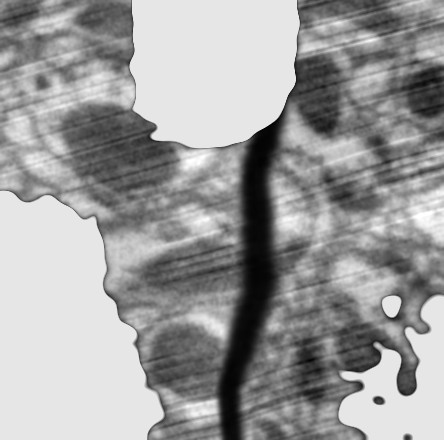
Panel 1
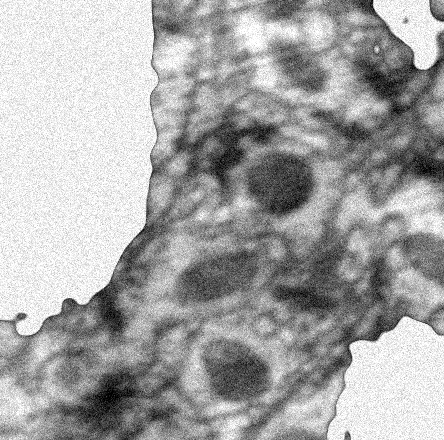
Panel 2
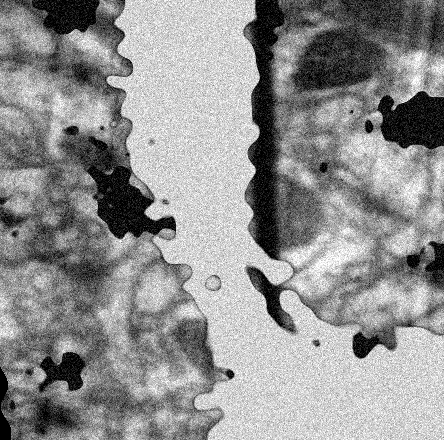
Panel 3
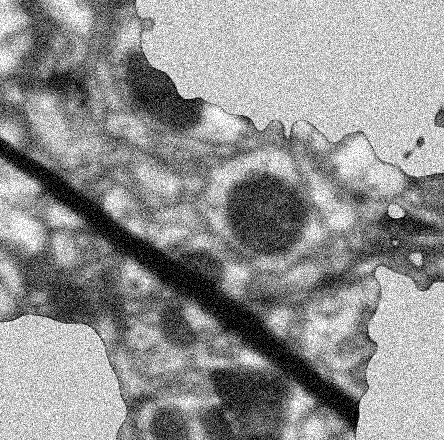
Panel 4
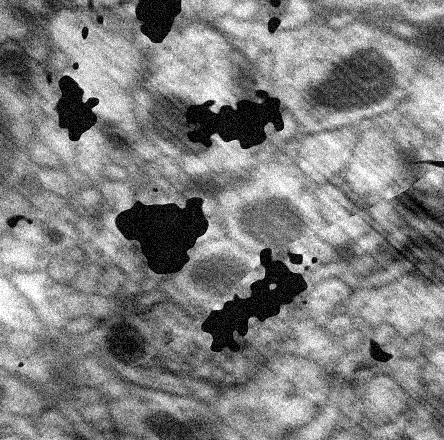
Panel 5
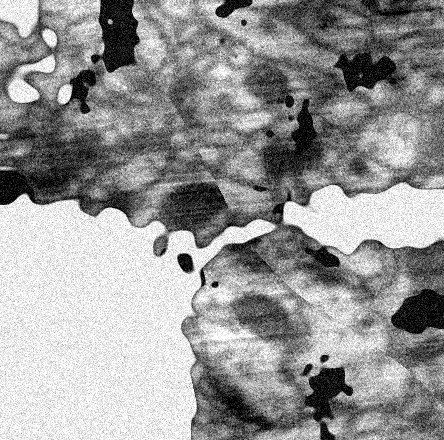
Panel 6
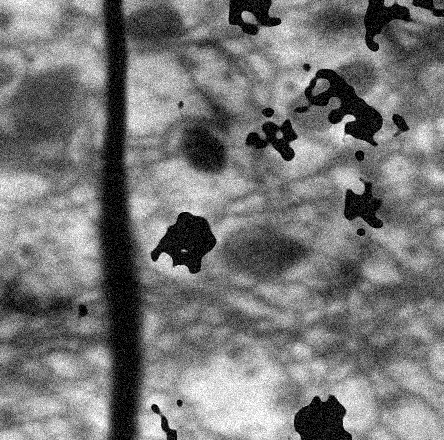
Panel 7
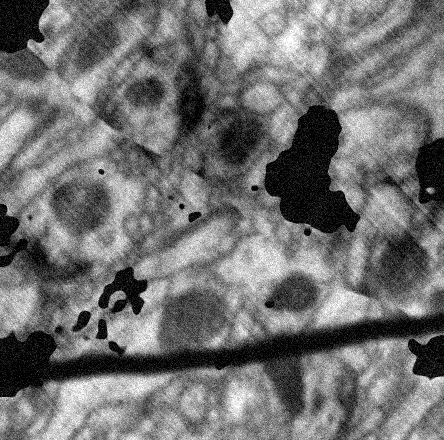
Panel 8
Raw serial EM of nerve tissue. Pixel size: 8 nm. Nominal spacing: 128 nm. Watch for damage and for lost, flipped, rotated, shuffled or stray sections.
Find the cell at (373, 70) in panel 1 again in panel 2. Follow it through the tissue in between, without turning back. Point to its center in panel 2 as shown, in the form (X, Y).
(320, 26)

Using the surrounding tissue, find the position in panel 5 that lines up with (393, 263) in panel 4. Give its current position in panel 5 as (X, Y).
(428, 255)

